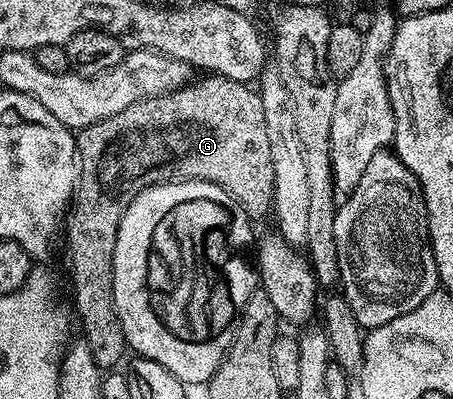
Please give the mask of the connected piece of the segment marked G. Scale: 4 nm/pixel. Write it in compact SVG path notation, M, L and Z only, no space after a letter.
M217 73L207 74L205 77L195 78L193 81L187 83L185 86L177 87L174 90L166 91L160 95L148 96L146 99L140 99L135 101L134 104L129 105L126 109L120 111L120 113L116 113L115 116L109 116L107 119L102 119L100 121L96 121L95 124L90 124L87 127L79 130L76 135L76 158L78 160L78 182L74 189L74 197L72 200L72 206L69 208L68 217L70 215L70 220L65 220L64 223L64 231L66 227L66 243L70 246L70 263L74 266L74 271L78 274L78 315L82 318L82 331L84 334L85 342L89 343L90 351L94 355L94 360L98 362L99 367L103 369L114 369L118 362L121 364L123 362L122 354L127 354L128 348L126 346L126 338L124 337L124 333L122 332L122 326L118 323L118 316L114 313L114 294L112 293L112 257L114 256L114 250L116 249L116 233L118 232L118 226L120 225L120 221L124 217L124 213L128 209L128 205L140 194L140 192L145 187L155 187L157 183L173 183L180 179L199 179L200 181L208 181L209 183L215 183L216 185L220 185L228 194L231 195L233 199L239 205L246 210L247 216L251 220L257 221L261 215L269 216L272 211L272 204L274 202L274 174L272 173L272 152L270 147L268 146L268 124L264 122L264 105L260 105L260 97L258 96L257 90L250 83L241 83L240 81L232 81L228 77L224 77L223 75Z

